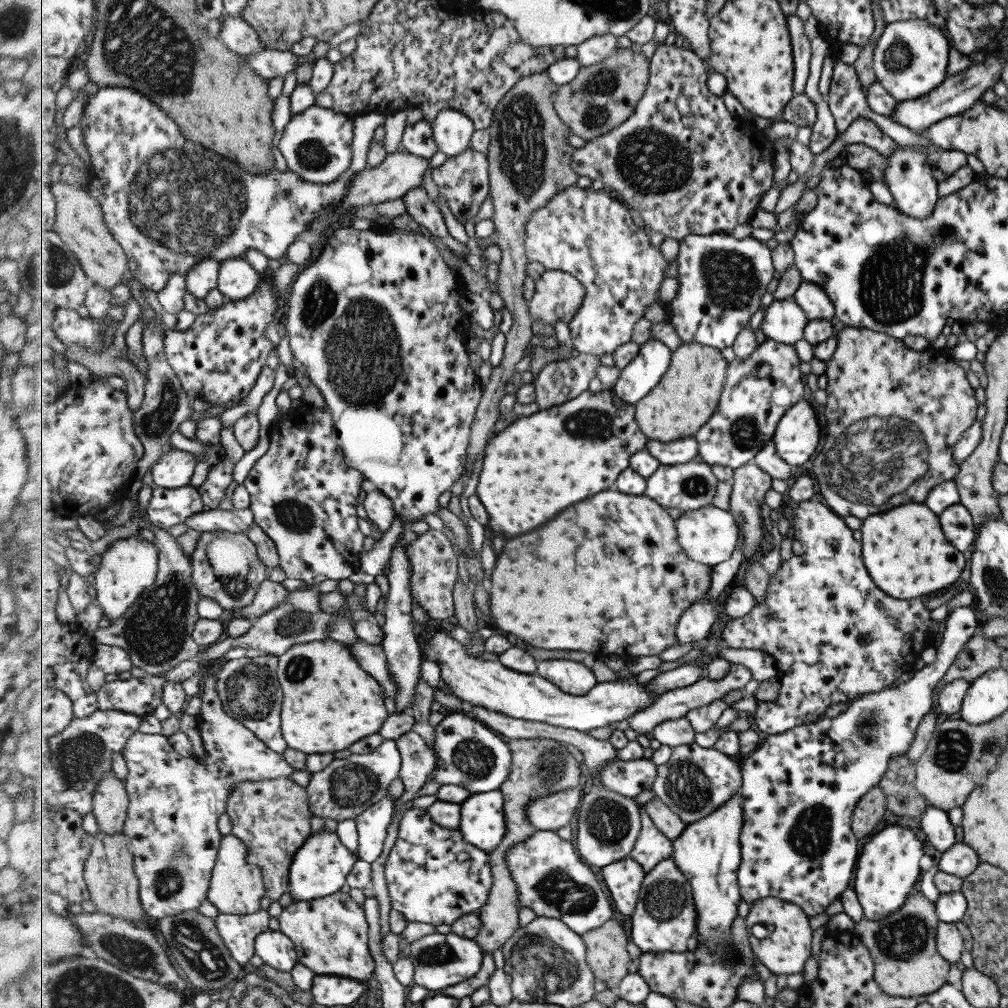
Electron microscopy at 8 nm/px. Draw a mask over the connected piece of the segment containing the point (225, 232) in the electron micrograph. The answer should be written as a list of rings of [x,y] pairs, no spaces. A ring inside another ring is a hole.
[[[123,86],[101,87],[95,95],[91,95],[89,103],[85,105],[83,117],[80,126],[85,134],[87,150],[89,150],[91,160],[93,160],[93,164],[90,167],[90,182],[86,189],[101,203],[104,218],[106,219],[107,226],[110,227],[111,234],[121,243],[121,246],[125,249],[125,253],[129,255],[130,272],[133,278],[137,279],[147,289],[157,294],[167,286],[167,282],[169,282],[169,278],[171,278],[173,274],[183,274],[183,276],[187,276],[196,265],[199,265],[201,261],[205,261],[206,259],[216,259],[223,263],[228,259],[245,258],[249,250],[259,250],[259,252],[263,252],[265,256],[268,256],[268,258],[274,262],[277,260],[283,261],[283,258],[289,253],[290,246],[297,241],[297,236],[311,229],[311,221],[313,221],[315,217],[319,217],[321,211],[333,211],[333,209],[339,207],[341,199],[347,195],[347,191],[349,191],[349,187],[351,187],[353,177],[367,167],[367,162],[369,162],[367,154],[369,154],[369,150],[371,150],[371,142],[375,139],[375,128],[379,128],[379,126],[383,127],[386,118],[385,115],[379,113],[355,115],[353,163],[350,169],[347,170],[341,178],[335,180],[335,182],[331,182],[331,184],[323,184],[307,181],[307,179],[299,177],[295,171],[289,168],[282,172],[281,170],[273,169],[273,171],[269,171],[269,173],[251,173],[251,171],[247,171],[245,167],[237,164],[237,161],[233,161],[229,159],[229,157],[219,156],[217,152],[207,150],[207,148],[201,146],[201,144],[195,144],[195,142],[191,144],[191,140],[185,138],[183,131],[179,128],[178,124],[175,123],[175,120],[171,118],[166,111],[163,111],[158,103],[147,98],[145,94],[133,90],[133,88]]]

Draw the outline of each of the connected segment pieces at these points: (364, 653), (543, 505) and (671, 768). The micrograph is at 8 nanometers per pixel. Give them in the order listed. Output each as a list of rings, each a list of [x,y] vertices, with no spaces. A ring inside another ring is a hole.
[[[357,639],[353,645],[348,646],[358,659],[359,664],[374,676],[382,687],[385,689],[385,694],[392,700],[397,700],[397,691],[399,686],[397,682],[391,678],[389,674],[389,662],[387,662],[387,654],[385,654],[382,645],[371,644],[363,639]]]
[[[611,389],[602,390],[599,393],[583,391],[577,398],[571,399],[567,402],[555,405],[548,409],[540,409],[536,413],[532,413],[526,417],[510,421],[501,434],[496,433],[494,437],[489,441],[484,456],[485,464],[483,466],[483,472],[480,472],[481,478],[478,479],[479,486],[476,487],[476,494],[478,498],[483,500],[483,504],[487,506],[489,514],[491,514],[491,528],[495,532],[501,532],[503,536],[519,536],[519,534],[525,534],[545,522],[549,522],[551,518],[555,518],[559,512],[563,512],[565,508],[569,508],[571,504],[575,502],[581,502],[589,496],[595,496],[595,494],[603,493],[604,491],[612,489],[615,482],[618,482],[618,478],[621,474],[631,467],[632,457],[639,453],[639,450],[646,450],[649,445],[649,436],[641,430],[639,423],[637,422],[636,406],[626,402],[625,399],[619,398]]]
[[[682,744],[673,748],[670,759],[659,765],[658,777],[655,780],[652,791],[656,796],[661,797],[669,808],[673,809],[687,823],[694,823],[702,818],[713,814],[719,810],[743,788],[742,765],[740,758],[730,757],[723,754],[723,751],[717,750],[714,746],[711,748],[702,748],[699,744]]]

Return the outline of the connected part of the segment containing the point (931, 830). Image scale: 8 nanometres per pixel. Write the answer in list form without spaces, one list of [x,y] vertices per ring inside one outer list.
[[[928,805],[918,817],[921,818],[918,824],[927,842],[937,852],[945,852],[955,843],[954,826],[949,822],[946,811]]]

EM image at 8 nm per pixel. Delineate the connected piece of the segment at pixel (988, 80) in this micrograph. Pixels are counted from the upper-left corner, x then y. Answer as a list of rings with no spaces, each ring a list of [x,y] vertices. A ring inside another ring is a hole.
[[[998,48],[986,55],[986,59],[983,61],[978,63],[971,62],[965,70],[945,77],[937,87],[923,96],[916,99],[897,101],[890,113],[890,121],[917,134],[922,134],[923,130],[927,130],[927,127],[935,125],[935,122],[939,123],[943,118],[963,113],[973,103],[980,100],[985,90],[993,88],[993,85],[1001,80],[1000,71],[1003,59],[999,59],[996,55],[1005,57],[1006,55]]]

